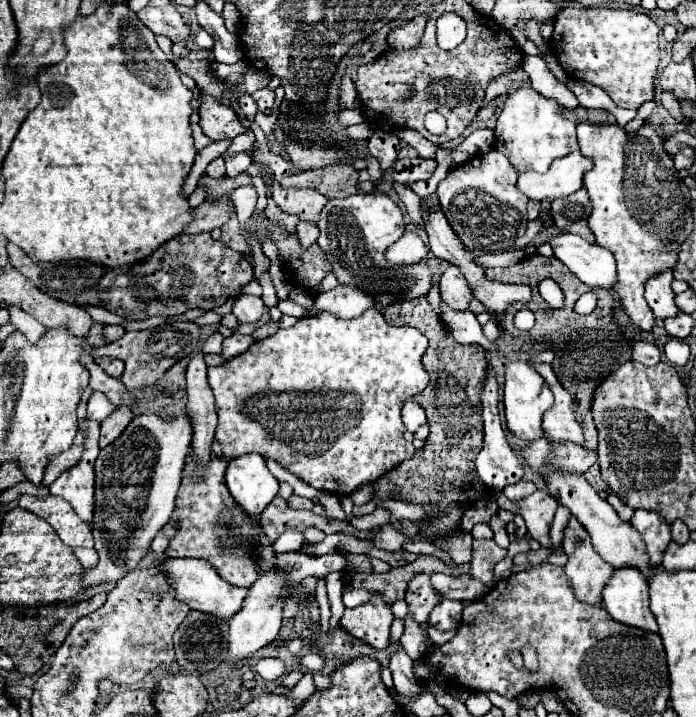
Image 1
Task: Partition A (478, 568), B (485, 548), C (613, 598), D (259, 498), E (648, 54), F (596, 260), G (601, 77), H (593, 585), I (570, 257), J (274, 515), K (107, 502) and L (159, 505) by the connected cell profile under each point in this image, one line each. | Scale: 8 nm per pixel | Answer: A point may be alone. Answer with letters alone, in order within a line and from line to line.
A B
C
D
E G
F I
H
J
K L

